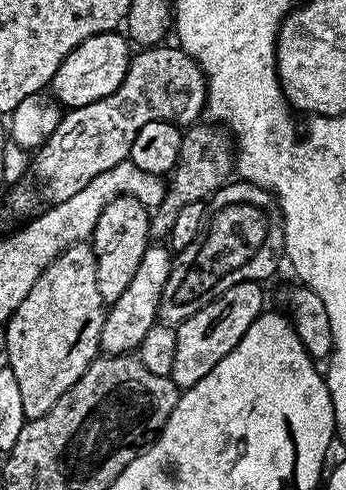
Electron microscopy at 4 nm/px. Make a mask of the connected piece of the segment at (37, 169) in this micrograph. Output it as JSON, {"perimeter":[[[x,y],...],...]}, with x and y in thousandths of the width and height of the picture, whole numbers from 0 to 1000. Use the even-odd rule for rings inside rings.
{"perimeter":[[[486,94],[396,102],[353,173],[341,173],[327,194],[176,233],[173,253],[87,333],[90,363],[104,363],[150,396],[150,414],[214,402],[283,353],[306,353],[306,345],[361,331],[387,280],[399,280],[399,263],[422,247],[483,243],[512,255],[555,255],[592,233],[601,173],[590,167],[590,143],[517,94]]]}

